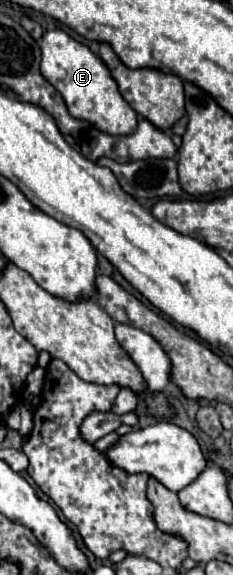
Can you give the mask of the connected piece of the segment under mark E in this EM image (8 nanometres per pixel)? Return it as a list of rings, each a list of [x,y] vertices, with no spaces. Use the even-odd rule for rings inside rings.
[[[48,30],[42,38],[42,76],[62,94],[68,112],[86,120],[106,134],[132,134],[138,124],[136,112],[120,96],[116,82],[112,80],[104,62],[90,52],[88,46],[70,38],[64,30]]]

